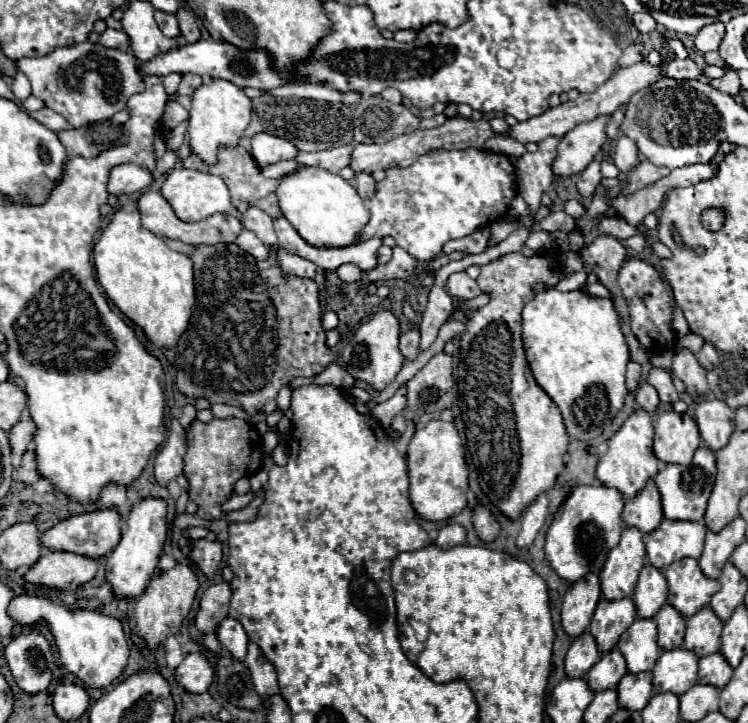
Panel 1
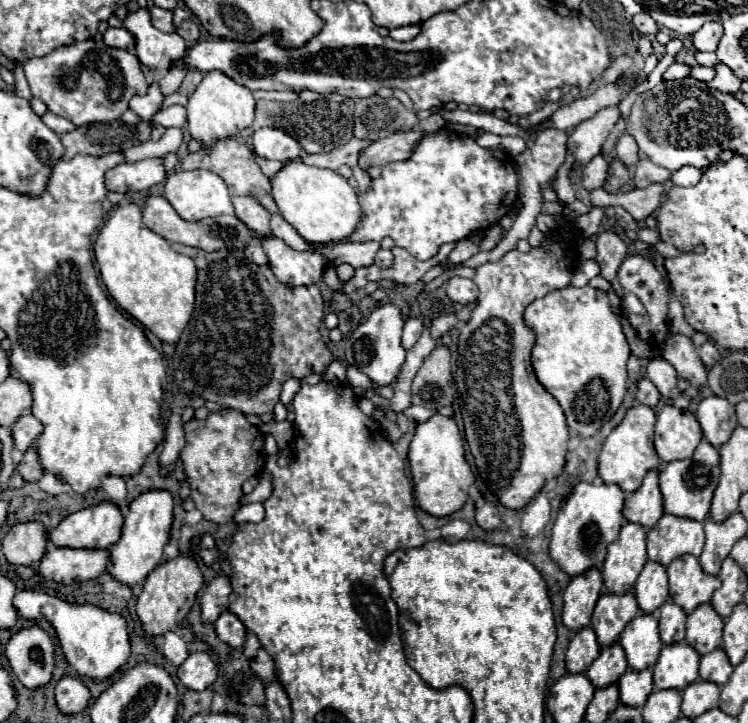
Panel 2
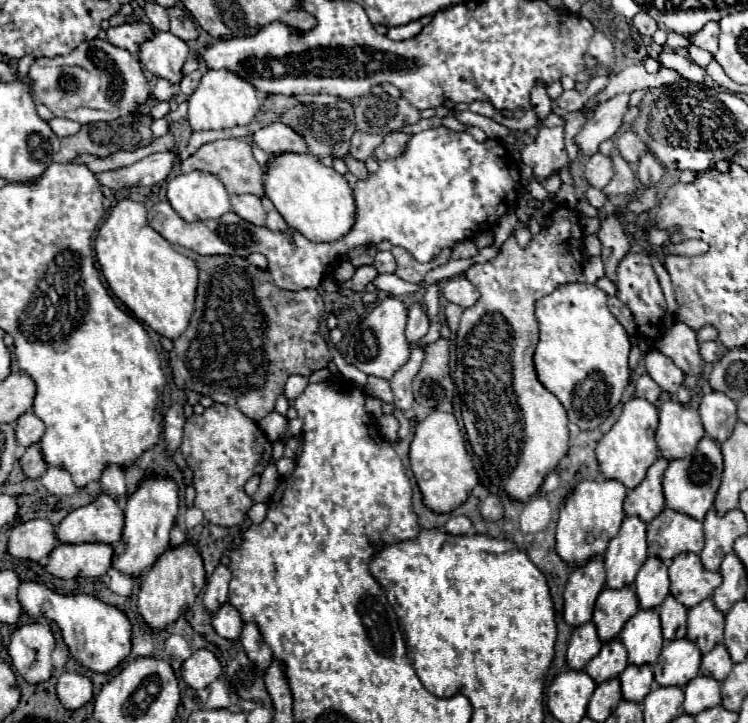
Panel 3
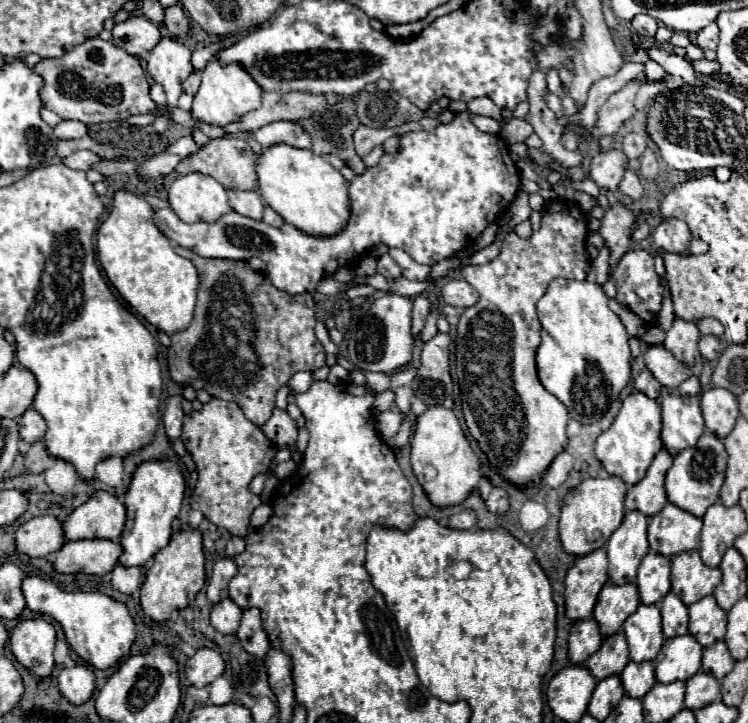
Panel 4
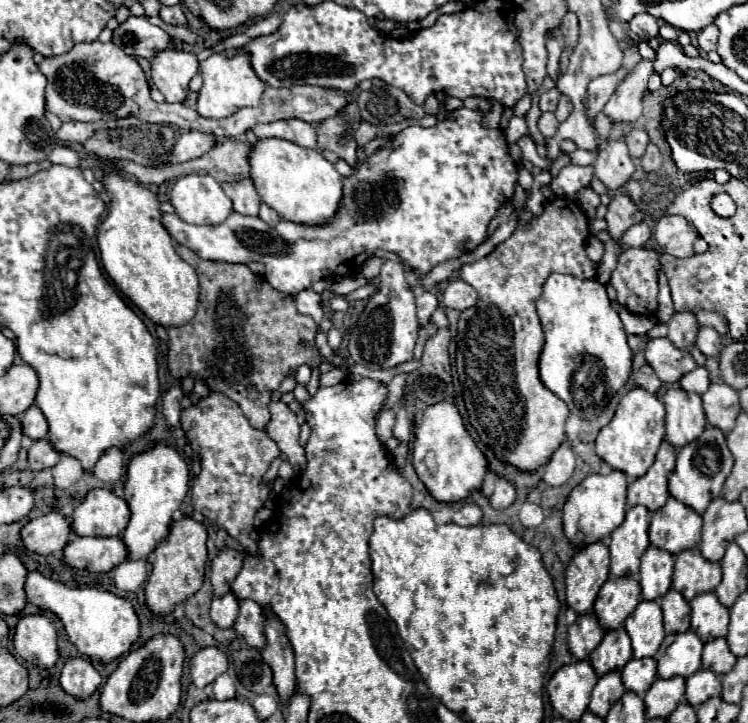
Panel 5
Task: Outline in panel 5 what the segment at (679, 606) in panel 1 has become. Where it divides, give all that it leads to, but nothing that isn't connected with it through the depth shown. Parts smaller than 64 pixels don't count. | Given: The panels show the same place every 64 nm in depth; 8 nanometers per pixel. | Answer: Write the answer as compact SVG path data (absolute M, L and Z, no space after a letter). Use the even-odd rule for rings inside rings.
M700 548L678 552L674 556L672 588L678 590L688 602L704 592L714 592L722 580L722 568L702 558Z

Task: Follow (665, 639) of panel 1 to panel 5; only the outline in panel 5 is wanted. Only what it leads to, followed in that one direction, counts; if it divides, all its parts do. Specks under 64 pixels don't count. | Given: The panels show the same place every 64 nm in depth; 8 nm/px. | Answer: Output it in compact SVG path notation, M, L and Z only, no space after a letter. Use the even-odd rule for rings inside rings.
M668 590L660 600L664 612L666 634L680 634L690 630L690 604L676 590Z

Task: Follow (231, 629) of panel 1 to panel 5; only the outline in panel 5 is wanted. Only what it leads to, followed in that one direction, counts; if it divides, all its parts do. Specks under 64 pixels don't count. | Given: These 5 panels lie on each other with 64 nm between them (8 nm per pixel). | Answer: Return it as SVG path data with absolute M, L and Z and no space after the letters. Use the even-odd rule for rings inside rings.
M230 594L222 596L222 598L214 598L212 606L210 606L210 618L218 628L232 628L236 618L238 618L238 600Z

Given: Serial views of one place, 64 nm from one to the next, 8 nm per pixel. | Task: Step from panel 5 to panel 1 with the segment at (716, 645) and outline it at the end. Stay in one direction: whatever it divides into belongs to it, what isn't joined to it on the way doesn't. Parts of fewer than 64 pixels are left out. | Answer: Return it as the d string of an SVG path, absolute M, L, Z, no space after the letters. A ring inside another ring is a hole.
M712 654L712 656L700 658L700 668L698 668L698 682L700 684L724 688L728 684L730 676L732 676L732 668L724 660L724 656Z

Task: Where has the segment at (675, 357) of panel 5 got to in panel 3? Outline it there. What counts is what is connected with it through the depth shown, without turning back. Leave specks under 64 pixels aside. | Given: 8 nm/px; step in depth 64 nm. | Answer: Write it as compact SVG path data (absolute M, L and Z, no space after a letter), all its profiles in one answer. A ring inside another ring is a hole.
M658 350L646 354L646 372L668 394L676 394L684 382L684 372L680 372L680 368Z

